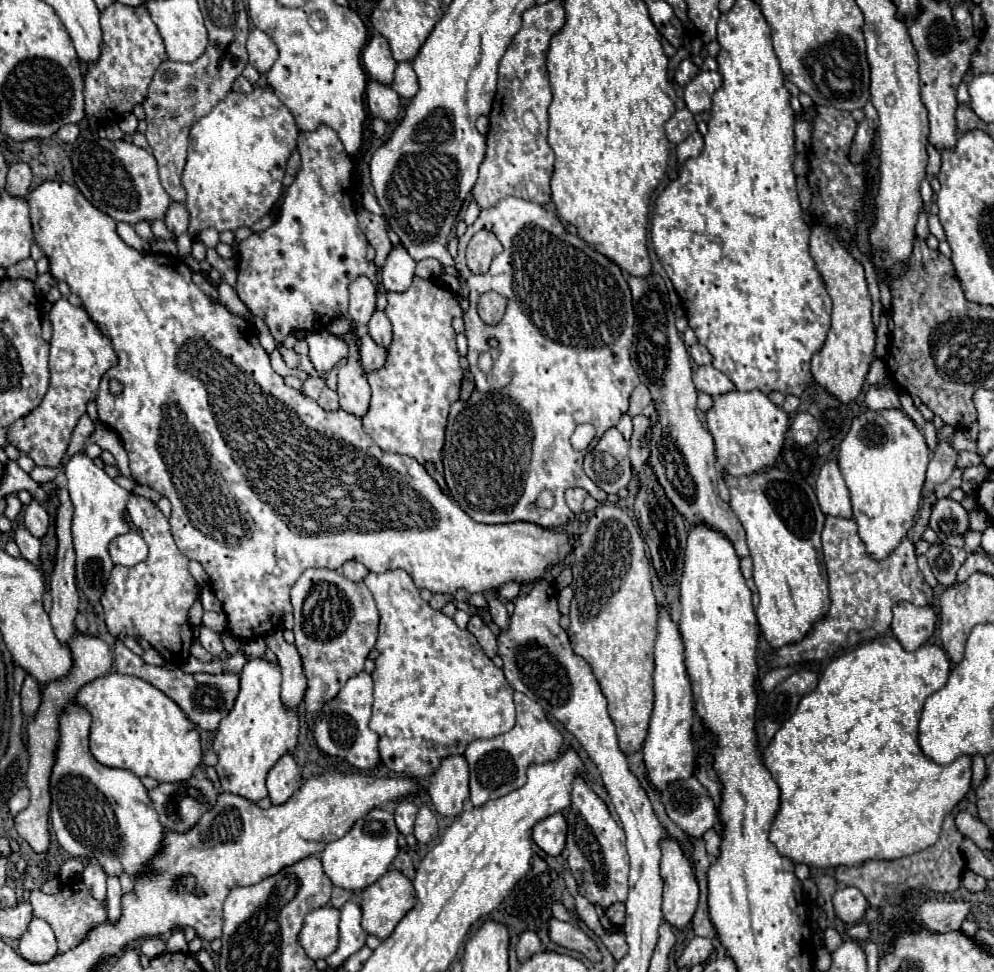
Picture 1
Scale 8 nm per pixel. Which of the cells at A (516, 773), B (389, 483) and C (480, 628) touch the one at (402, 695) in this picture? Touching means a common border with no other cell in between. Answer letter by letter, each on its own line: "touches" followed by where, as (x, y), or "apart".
A: touches (500, 733)
B: touches (401, 569)
C: touches (479, 643)

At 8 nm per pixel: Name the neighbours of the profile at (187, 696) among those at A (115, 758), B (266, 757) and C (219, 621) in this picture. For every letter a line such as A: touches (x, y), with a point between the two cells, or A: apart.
A: touches (161, 691)
B: touches (233, 704)
C: apart

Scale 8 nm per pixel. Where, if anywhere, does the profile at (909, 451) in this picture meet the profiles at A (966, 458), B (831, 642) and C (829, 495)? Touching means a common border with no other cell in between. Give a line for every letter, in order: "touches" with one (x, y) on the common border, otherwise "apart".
A: apart
B: touches (865, 544)
C: touches (845, 485)

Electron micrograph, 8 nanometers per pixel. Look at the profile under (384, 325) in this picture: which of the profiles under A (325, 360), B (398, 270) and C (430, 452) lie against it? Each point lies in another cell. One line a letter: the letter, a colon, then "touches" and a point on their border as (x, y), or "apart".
A: apart
B: apart
C: touches (391, 327)

